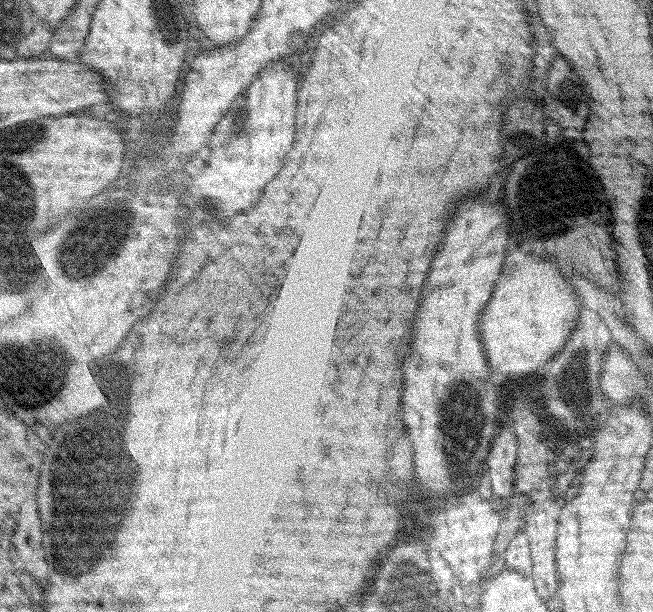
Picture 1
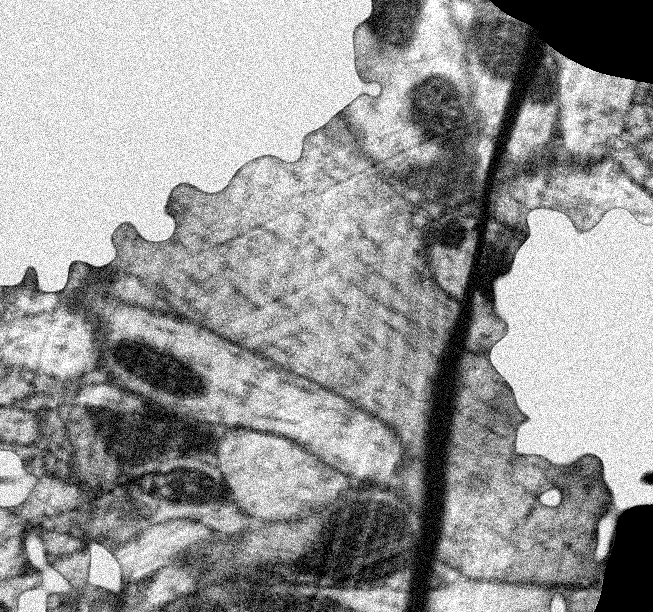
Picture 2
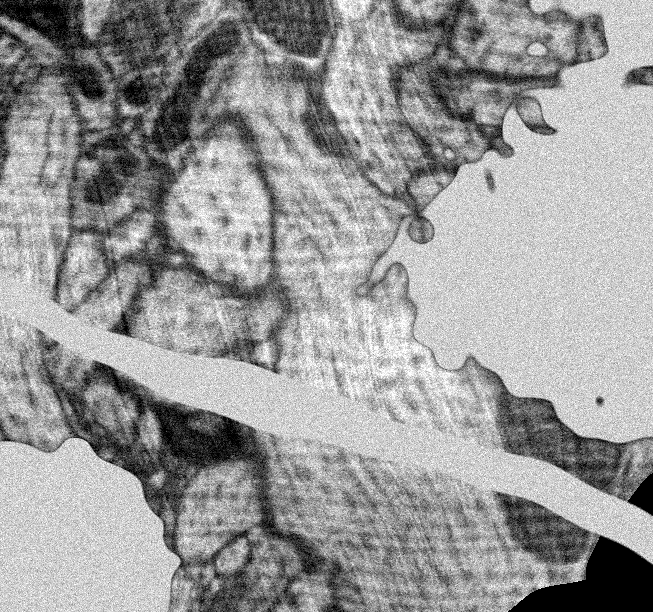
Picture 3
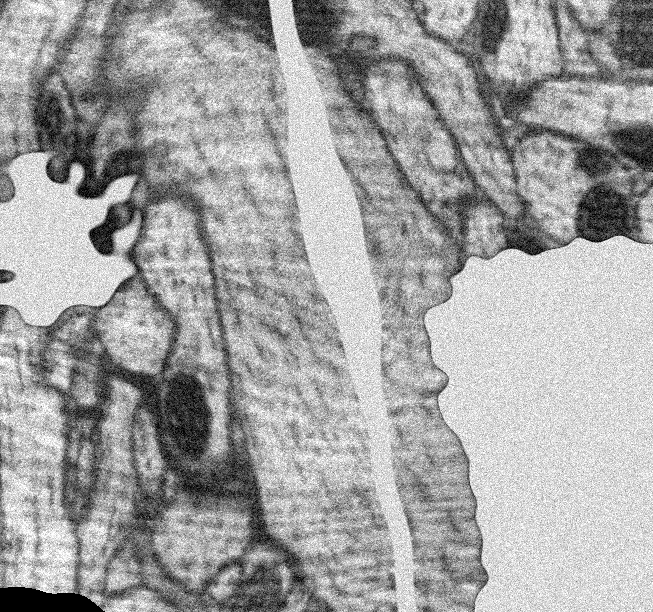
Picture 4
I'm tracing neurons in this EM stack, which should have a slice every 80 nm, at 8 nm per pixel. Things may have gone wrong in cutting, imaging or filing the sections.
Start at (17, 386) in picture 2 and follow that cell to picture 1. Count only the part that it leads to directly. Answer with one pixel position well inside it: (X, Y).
(518, 554)

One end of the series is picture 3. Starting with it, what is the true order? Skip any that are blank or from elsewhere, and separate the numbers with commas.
3, 4, 1, 2

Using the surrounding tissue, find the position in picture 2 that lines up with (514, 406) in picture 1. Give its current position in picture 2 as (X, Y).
(183, 429)

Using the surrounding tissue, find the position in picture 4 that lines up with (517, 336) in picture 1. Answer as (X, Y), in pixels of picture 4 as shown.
(134, 339)

